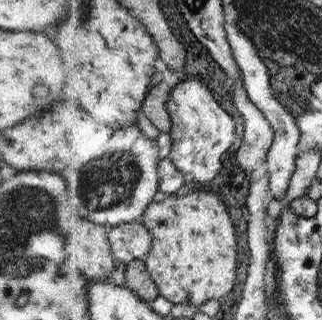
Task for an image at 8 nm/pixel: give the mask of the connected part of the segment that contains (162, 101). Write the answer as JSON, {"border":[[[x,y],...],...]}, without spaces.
{"border":[[[160,82],[154,86],[145,99],[144,114],[158,127],[161,133],[171,132],[173,121],[169,112],[169,101],[175,87]]]}

